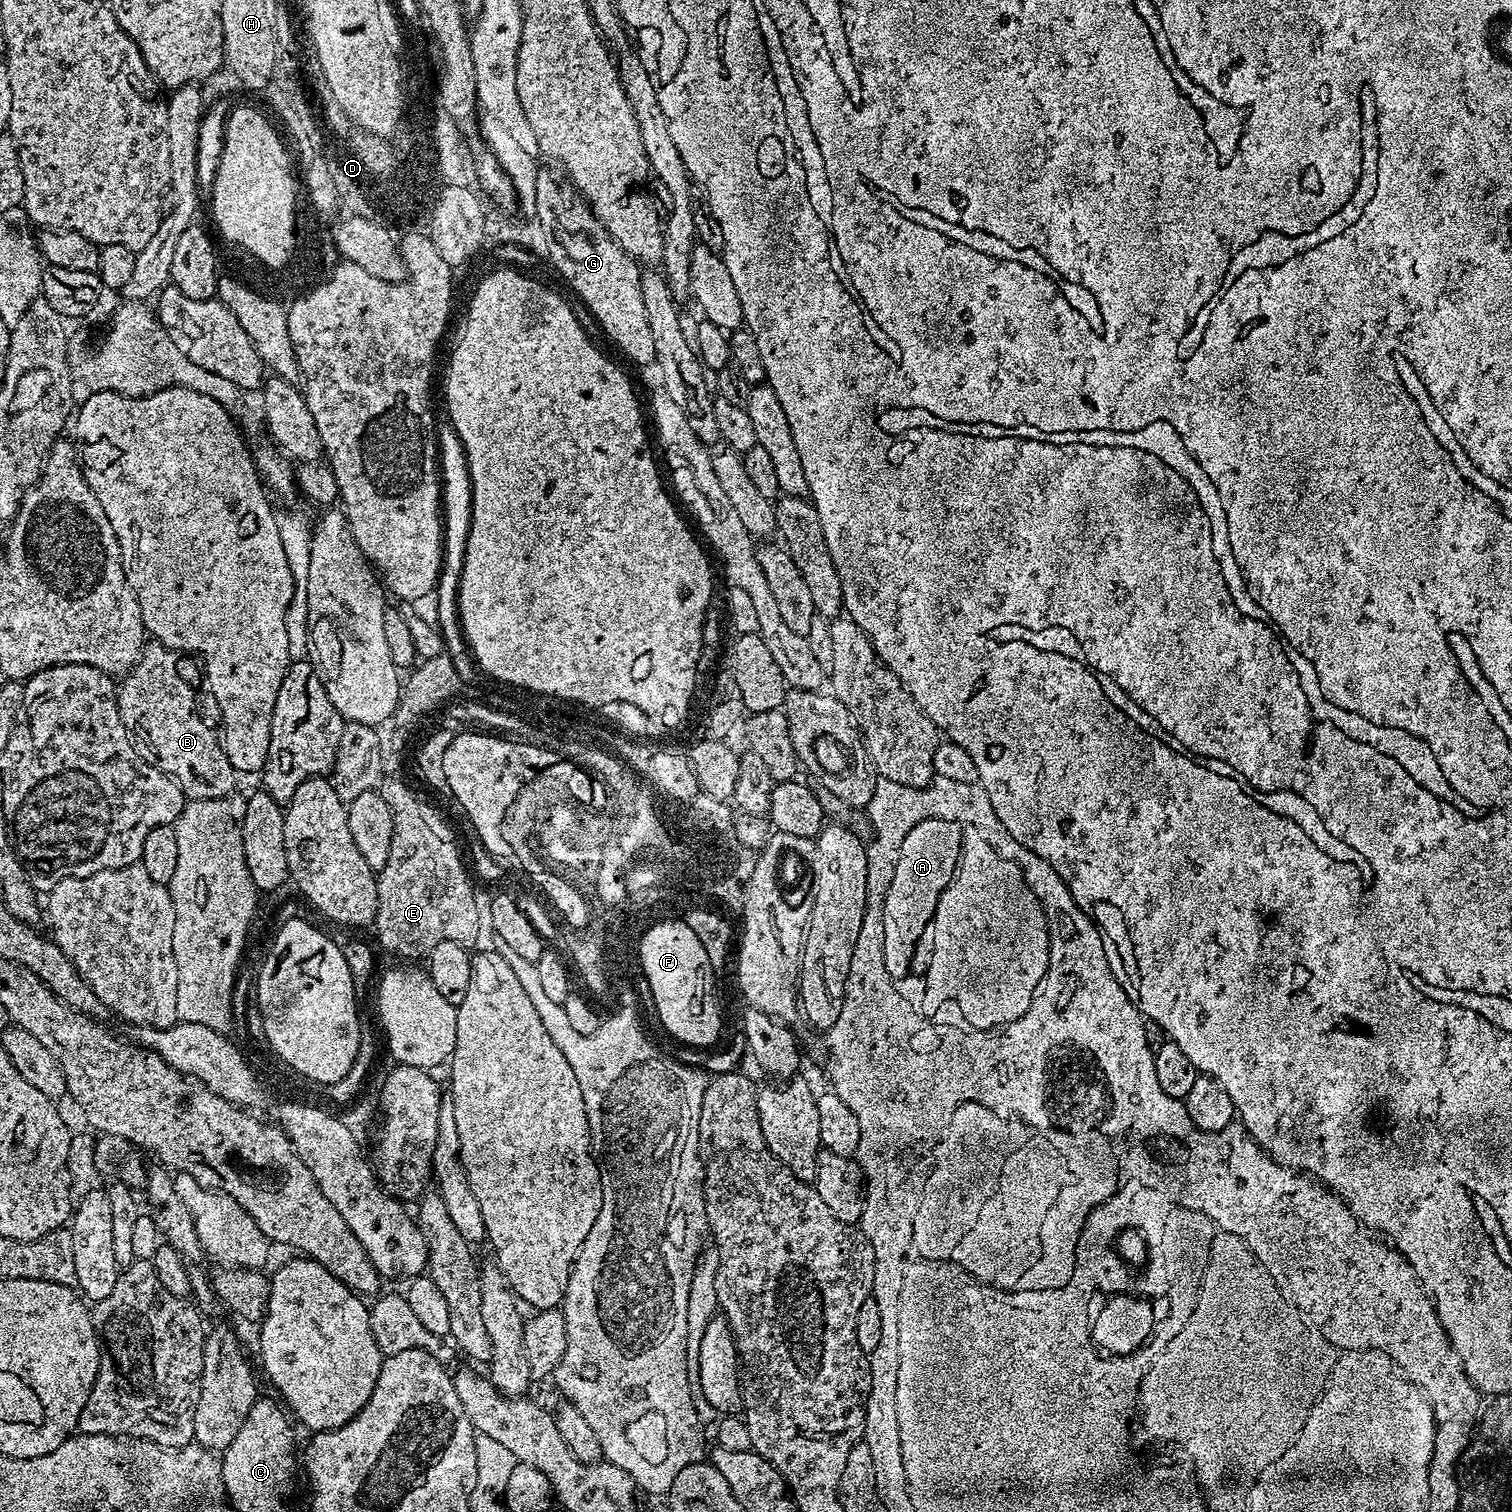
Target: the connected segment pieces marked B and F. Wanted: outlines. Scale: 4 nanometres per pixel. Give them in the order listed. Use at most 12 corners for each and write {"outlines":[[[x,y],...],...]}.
{"outlines":[[[149,643],[119,681],[129,736],[189,801],[238,773],[177,653]],[[685,921],[642,946],[654,1014],[693,1050],[713,1038],[704,948]]]}

